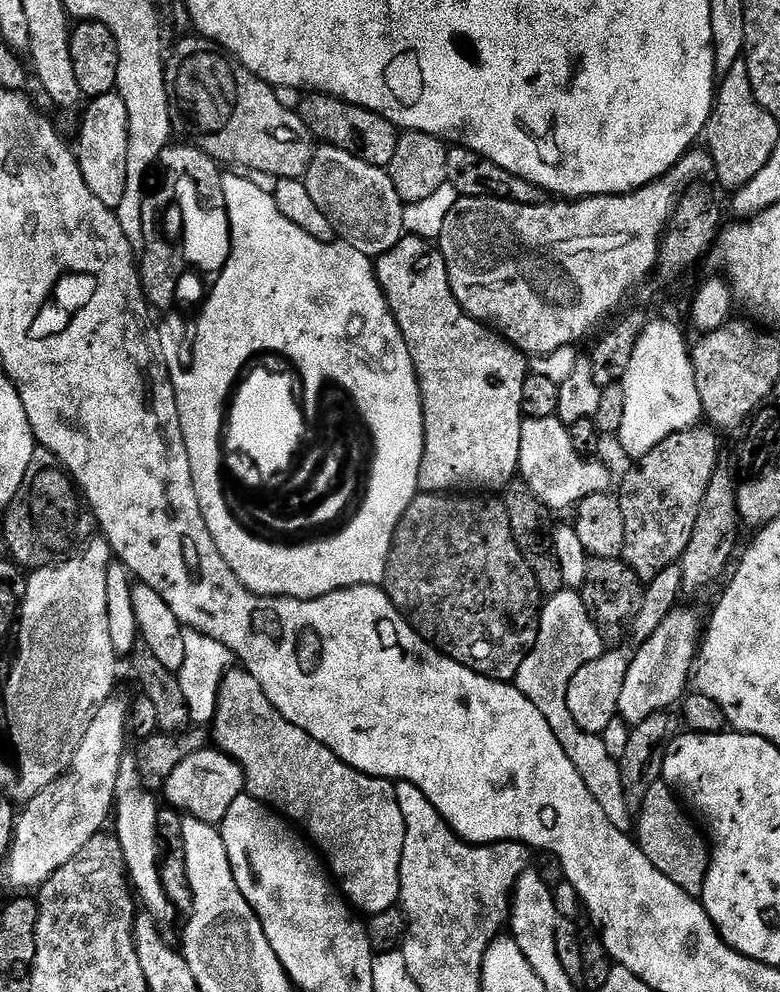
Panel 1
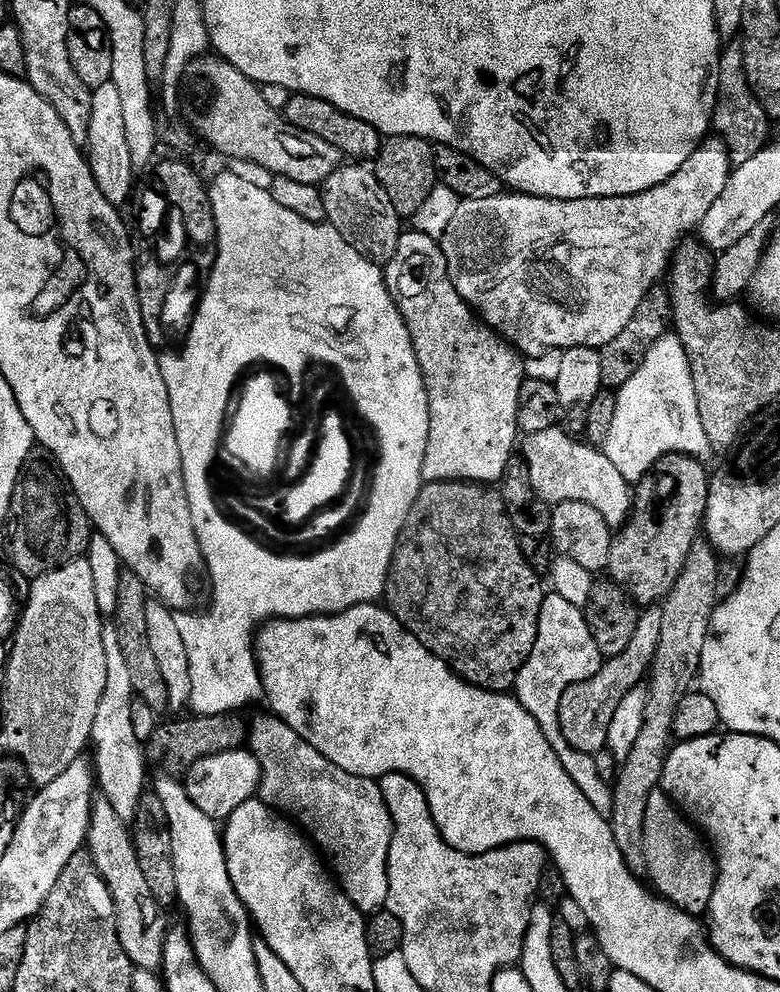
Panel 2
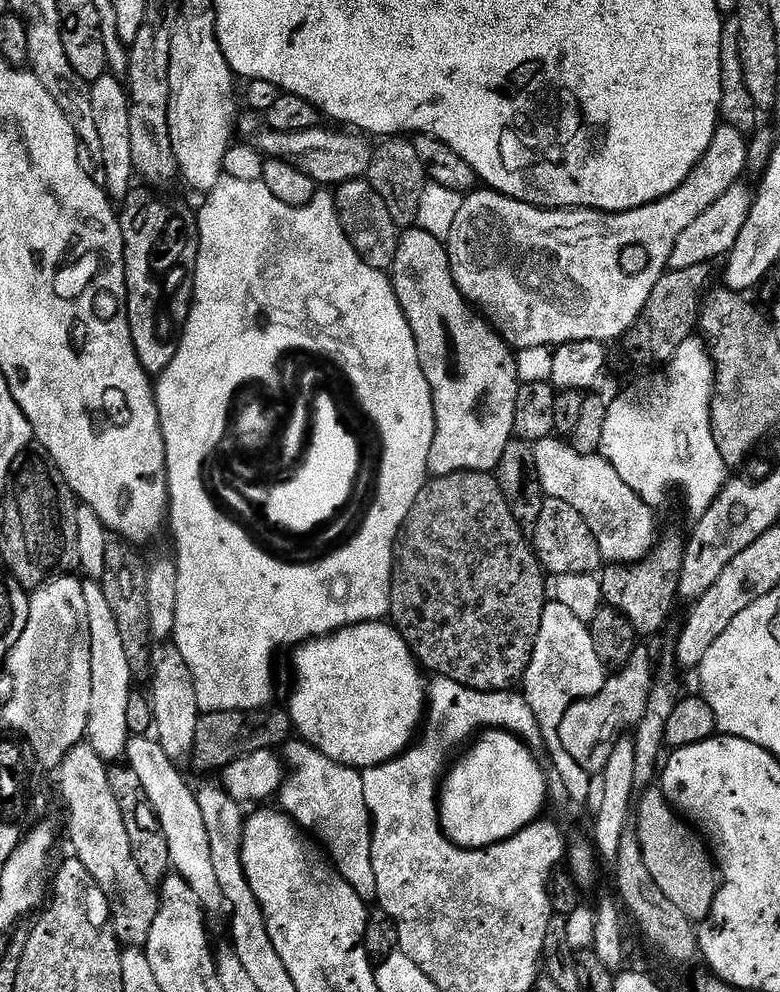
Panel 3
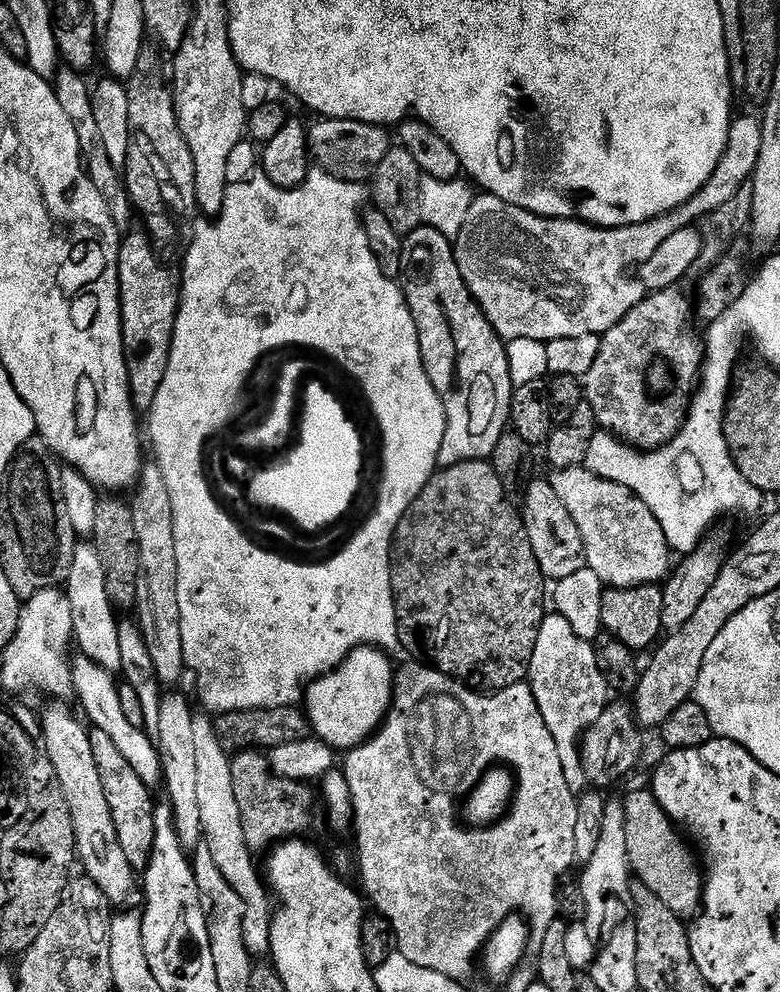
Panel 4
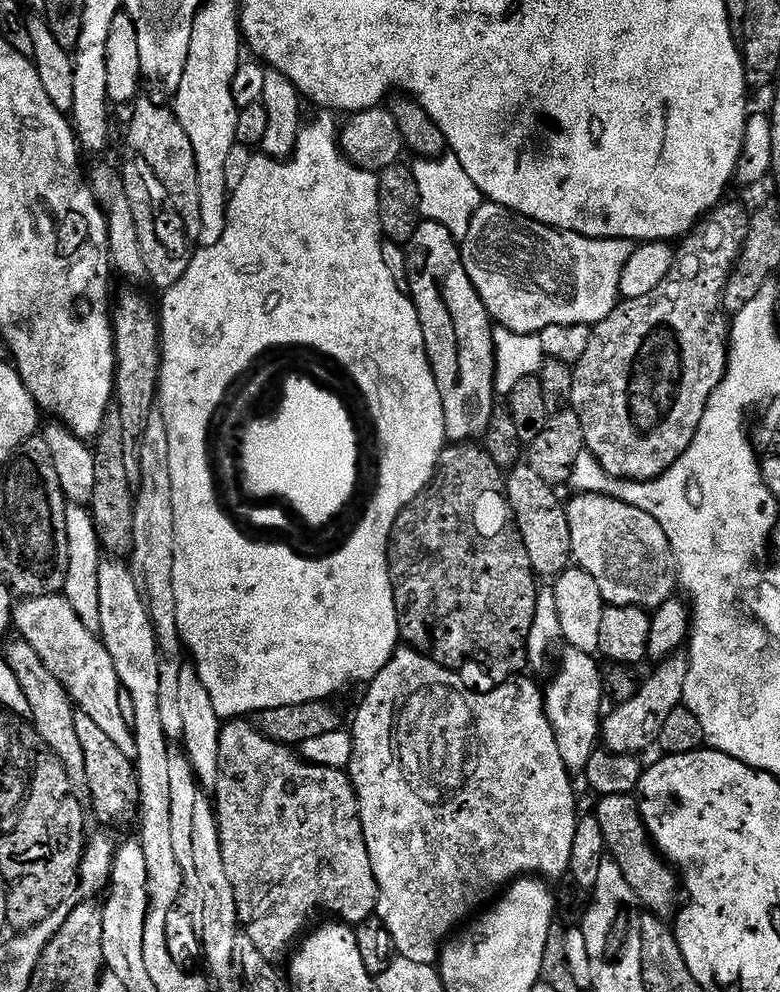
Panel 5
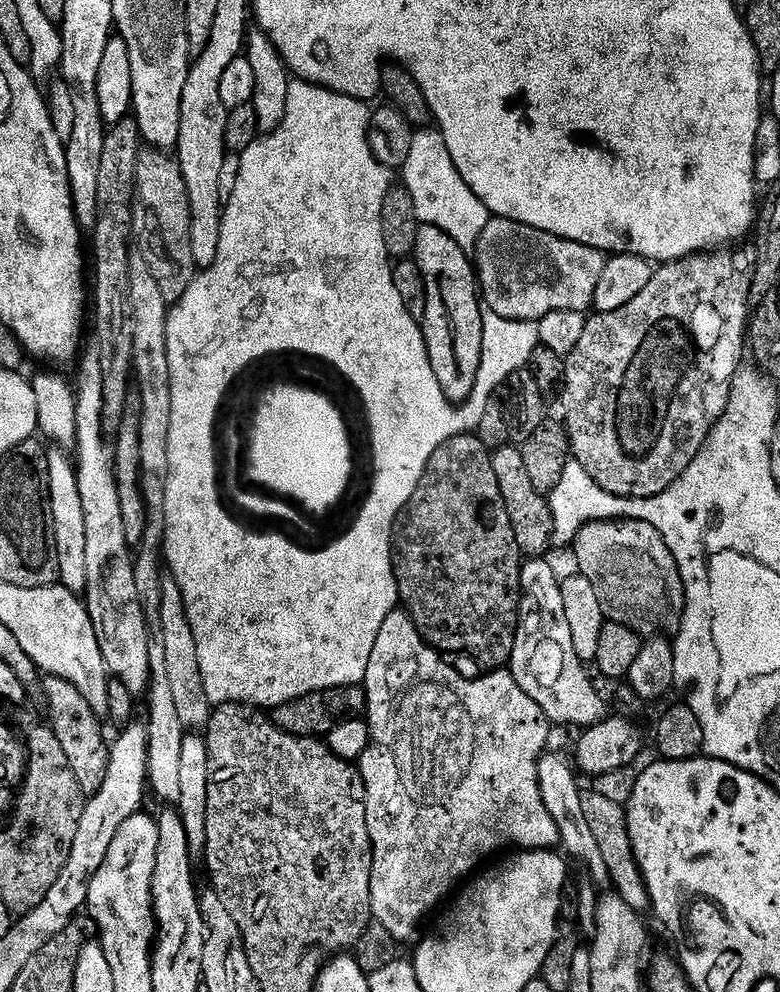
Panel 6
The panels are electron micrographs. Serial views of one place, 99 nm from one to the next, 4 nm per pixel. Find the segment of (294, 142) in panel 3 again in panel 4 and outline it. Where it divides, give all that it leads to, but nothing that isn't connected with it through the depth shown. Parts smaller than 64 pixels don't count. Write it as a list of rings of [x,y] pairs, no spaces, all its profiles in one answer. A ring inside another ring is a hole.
[[[320,118],[315,122],[316,125],[308,128],[308,150],[315,167],[351,184],[371,181],[382,158],[386,158],[386,154],[394,146],[393,137],[392,140],[388,137],[389,129],[378,124],[327,118]]]

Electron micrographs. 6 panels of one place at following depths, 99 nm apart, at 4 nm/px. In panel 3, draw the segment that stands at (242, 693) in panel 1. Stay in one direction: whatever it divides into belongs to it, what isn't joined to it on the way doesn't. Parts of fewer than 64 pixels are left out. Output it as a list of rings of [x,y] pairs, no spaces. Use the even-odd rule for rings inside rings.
[[[293,738],[283,745],[282,759],[287,772],[284,785],[278,793],[279,807],[291,816],[305,832],[311,834],[326,849],[336,871],[354,886],[354,890],[366,902],[376,900],[378,882],[374,876],[374,858],[372,857],[372,815],[366,804],[366,790],[362,790],[362,775],[357,769],[334,762],[300,738]]]

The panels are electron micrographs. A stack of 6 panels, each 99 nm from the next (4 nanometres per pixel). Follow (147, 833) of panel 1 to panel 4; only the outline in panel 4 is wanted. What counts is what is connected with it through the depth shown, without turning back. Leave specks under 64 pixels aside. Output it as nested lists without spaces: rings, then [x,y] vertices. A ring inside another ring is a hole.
[[[77,543],[74,562],[70,565],[70,578],[66,585],[70,610],[74,614],[74,644],[83,655],[90,657],[98,666],[110,673],[120,672],[122,654],[118,647],[118,612],[108,597],[106,573],[102,571],[102,558],[95,543]]]

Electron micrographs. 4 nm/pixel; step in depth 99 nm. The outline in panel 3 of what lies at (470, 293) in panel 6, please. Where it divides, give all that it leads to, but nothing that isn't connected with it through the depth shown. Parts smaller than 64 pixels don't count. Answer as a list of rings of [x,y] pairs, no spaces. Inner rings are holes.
[[[413,226],[400,236],[390,279],[406,314],[406,322],[410,322],[410,330],[418,346],[418,362],[432,391],[436,437],[430,446],[429,473],[437,477],[451,472],[492,472],[506,446],[514,439],[516,430],[515,403],[521,386],[516,352],[458,290],[450,270],[445,241],[434,238],[434,234],[426,234]]]

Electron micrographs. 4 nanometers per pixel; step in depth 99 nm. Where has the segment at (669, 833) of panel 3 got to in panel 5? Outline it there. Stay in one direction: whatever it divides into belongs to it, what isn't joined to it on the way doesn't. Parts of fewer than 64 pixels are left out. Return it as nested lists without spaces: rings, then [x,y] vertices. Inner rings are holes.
[[[614,794],[601,796],[595,802],[597,804],[594,815],[602,826],[605,846],[611,859],[622,870],[626,882],[630,882],[630,890],[634,890],[641,905],[649,913],[655,913],[661,918],[671,917],[682,900],[682,881],[676,869],[657,852],[655,844],[652,843],[648,827],[644,825],[644,818],[640,813],[639,799],[632,794]]]

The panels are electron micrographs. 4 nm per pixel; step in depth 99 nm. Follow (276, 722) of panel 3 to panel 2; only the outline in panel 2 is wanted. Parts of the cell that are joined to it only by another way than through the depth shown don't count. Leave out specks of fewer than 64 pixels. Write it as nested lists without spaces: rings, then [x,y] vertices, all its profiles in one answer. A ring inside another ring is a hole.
[[[218,714],[196,716],[192,720],[176,720],[173,724],[161,723],[150,741],[151,759],[153,756],[158,763],[165,764],[169,773],[184,774],[202,758],[243,749],[250,728],[242,717],[240,714]]]

